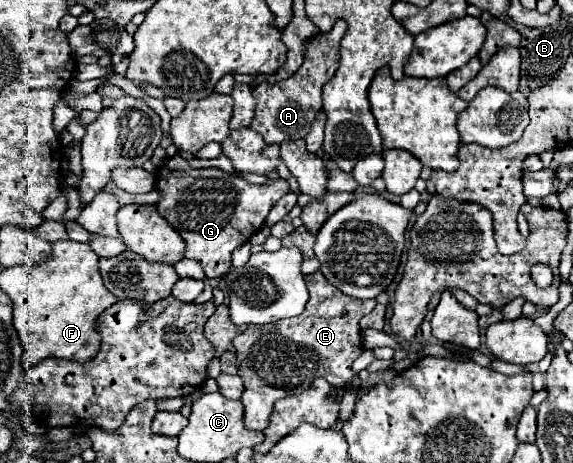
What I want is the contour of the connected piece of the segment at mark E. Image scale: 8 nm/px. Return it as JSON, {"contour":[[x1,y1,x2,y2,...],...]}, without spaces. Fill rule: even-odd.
{"contour":[[321,272,305,276,305,282,310,297,303,314,275,324,249,326,233,340,239,376,245,382,241,402,245,406,245,426,249,430,265,430,273,404,279,398,305,390,313,376,323,376,335,386,343,386,355,376,351,364,363,352,359,320,369,314,377,302,341,294,341,290,329,284],[271,336,279,336,281,342,273,340]]}

